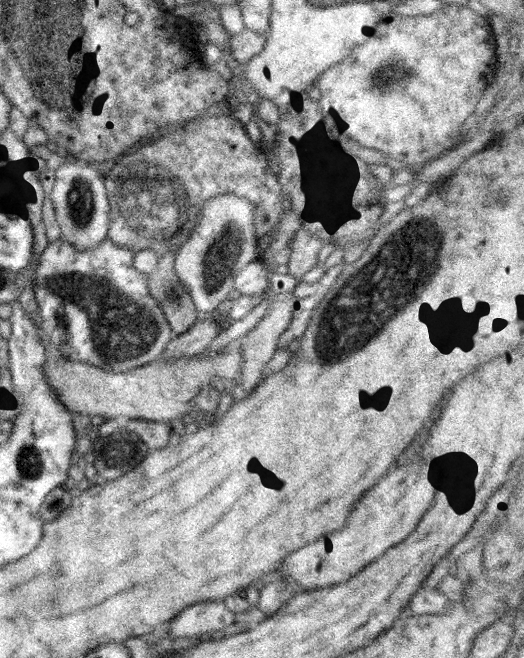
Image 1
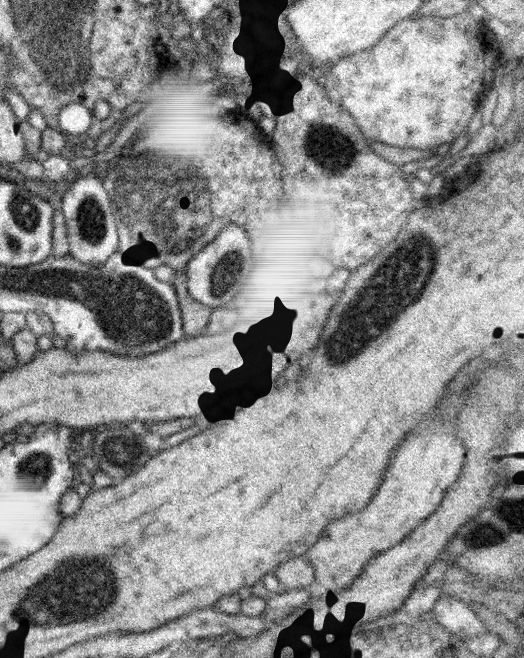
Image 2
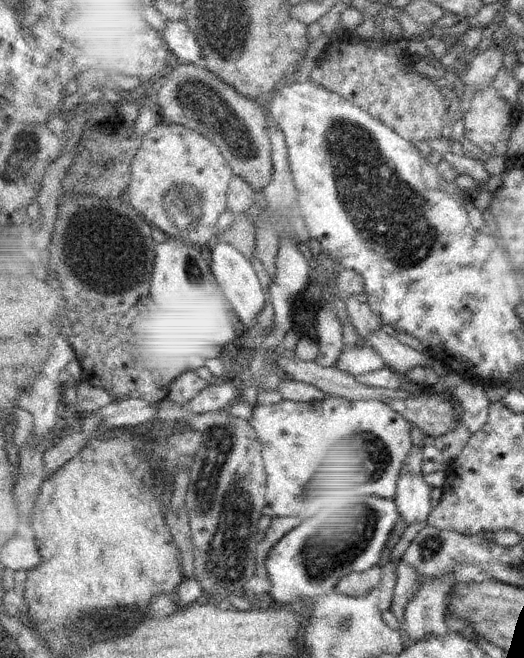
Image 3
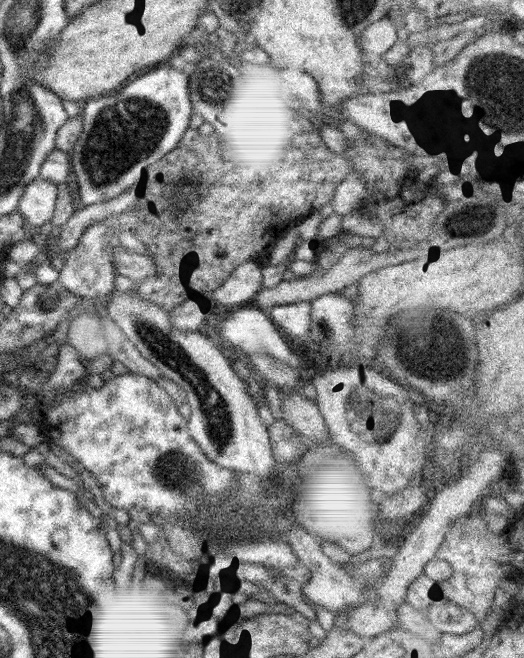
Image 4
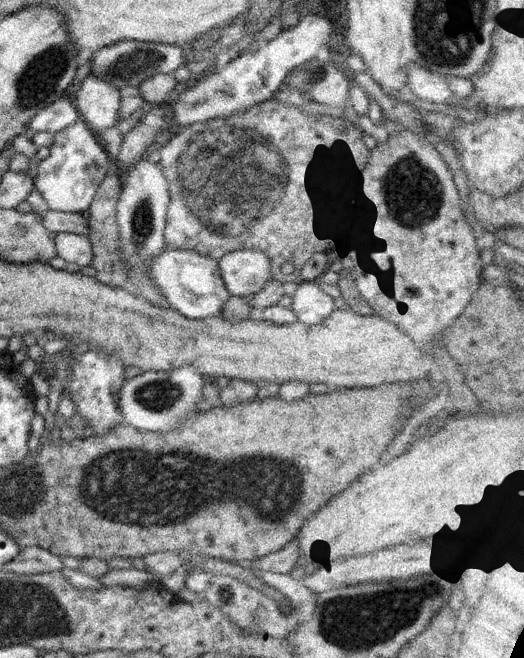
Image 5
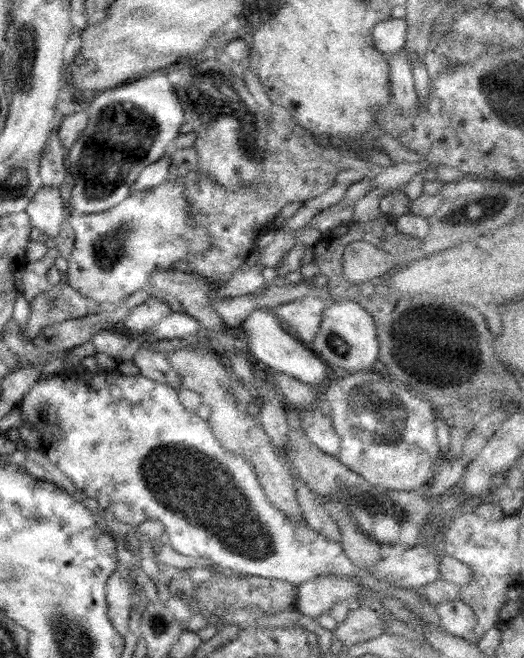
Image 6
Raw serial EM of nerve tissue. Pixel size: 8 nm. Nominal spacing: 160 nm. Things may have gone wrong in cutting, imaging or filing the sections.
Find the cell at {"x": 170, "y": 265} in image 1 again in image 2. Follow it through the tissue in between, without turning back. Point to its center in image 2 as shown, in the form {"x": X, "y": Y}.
{"x": 195, "y": 316}

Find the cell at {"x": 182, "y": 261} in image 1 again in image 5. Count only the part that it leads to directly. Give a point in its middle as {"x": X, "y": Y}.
{"x": 244, "y": 272}

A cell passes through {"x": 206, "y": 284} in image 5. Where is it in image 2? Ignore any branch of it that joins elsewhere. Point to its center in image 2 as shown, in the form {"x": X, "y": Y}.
{"x": 119, "y": 307}

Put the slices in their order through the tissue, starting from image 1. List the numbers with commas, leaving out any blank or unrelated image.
1, 2, 5, 4, 6, 3

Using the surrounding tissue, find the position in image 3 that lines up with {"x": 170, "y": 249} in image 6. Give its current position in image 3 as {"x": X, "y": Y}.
{"x": 317, "y": 438}

